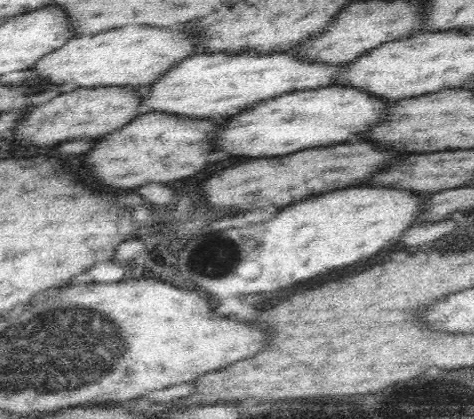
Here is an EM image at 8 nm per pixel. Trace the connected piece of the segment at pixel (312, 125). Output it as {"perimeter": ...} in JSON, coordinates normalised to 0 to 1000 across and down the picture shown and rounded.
{"perimeter":[[[715,203],[665,215],[635,215],[542,246],[496,272],[458,320],[458,353],[496,372],[605,372],[627,358],[707,348],[749,339],[757,325],[791,305],[821,267],[829,243],[783,229],[770,212]]]}

